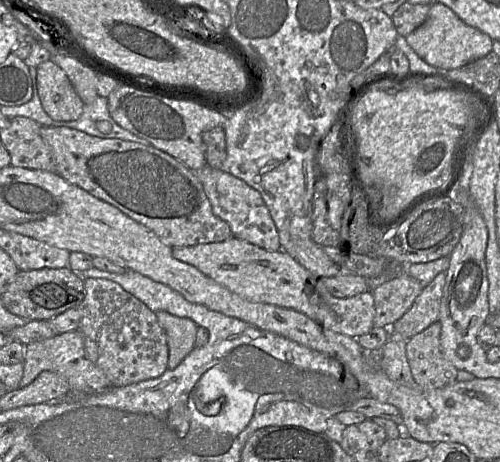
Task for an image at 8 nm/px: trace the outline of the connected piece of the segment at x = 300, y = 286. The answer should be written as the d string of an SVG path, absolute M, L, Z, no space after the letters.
M232 236L221 242L172 247L172 255L248 301L293 309L333 332L356 339L374 327L371 291L348 298L334 297L320 284L319 278L283 250L267 251Z

